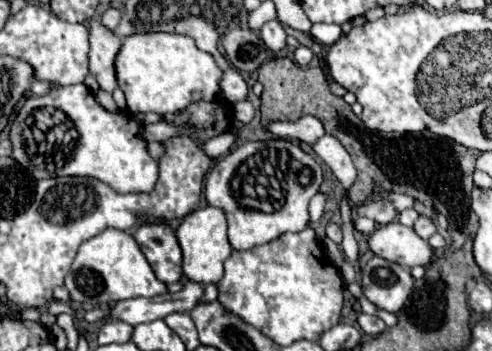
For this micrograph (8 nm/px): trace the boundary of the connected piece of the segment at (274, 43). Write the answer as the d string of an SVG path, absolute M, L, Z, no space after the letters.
M276 19L264 23L264 27L258 31L258 35L270 51L280 51L280 49L286 47L286 33L284 33L282 25Z

